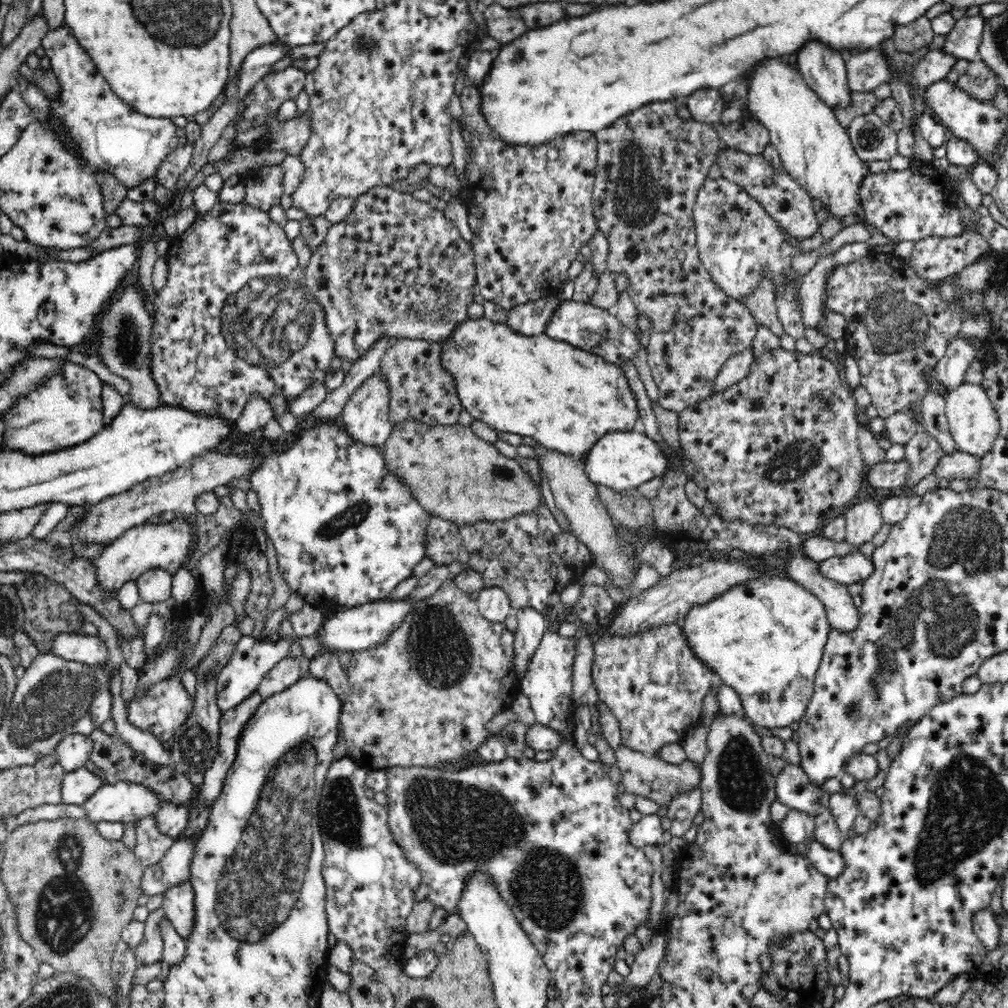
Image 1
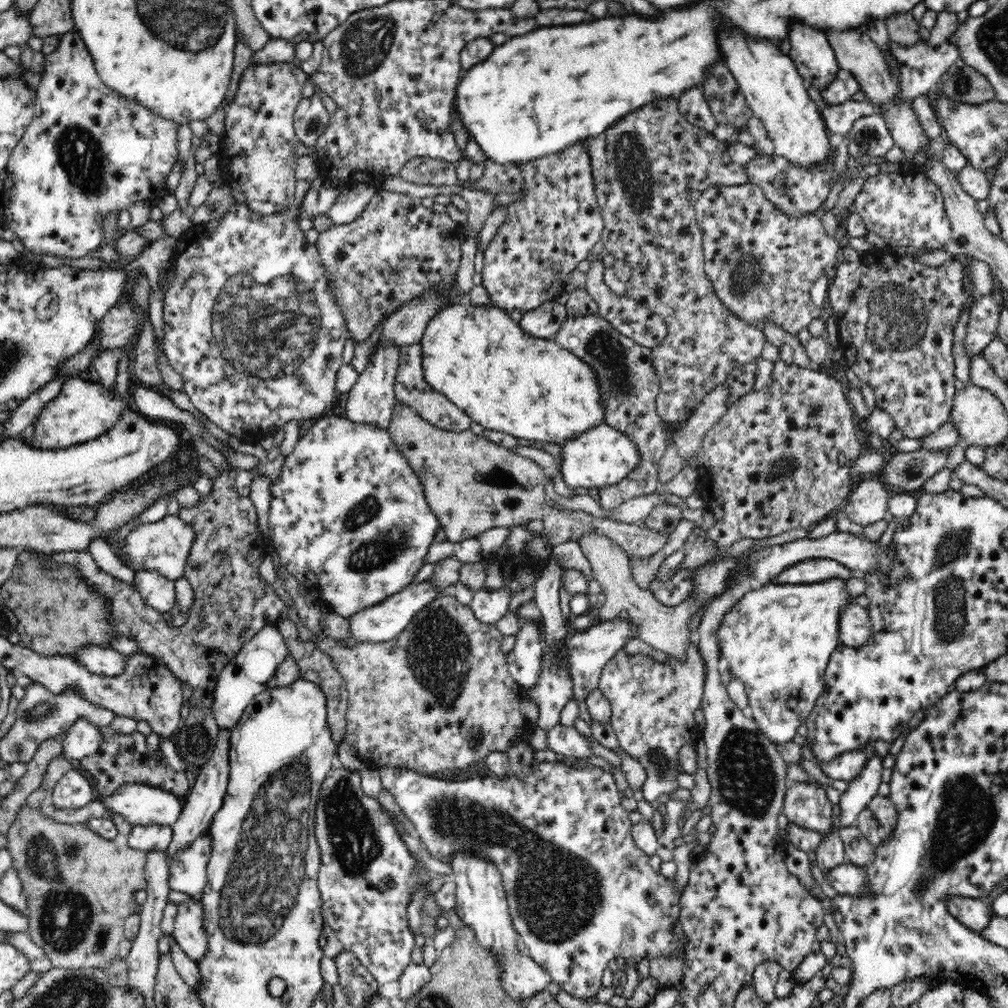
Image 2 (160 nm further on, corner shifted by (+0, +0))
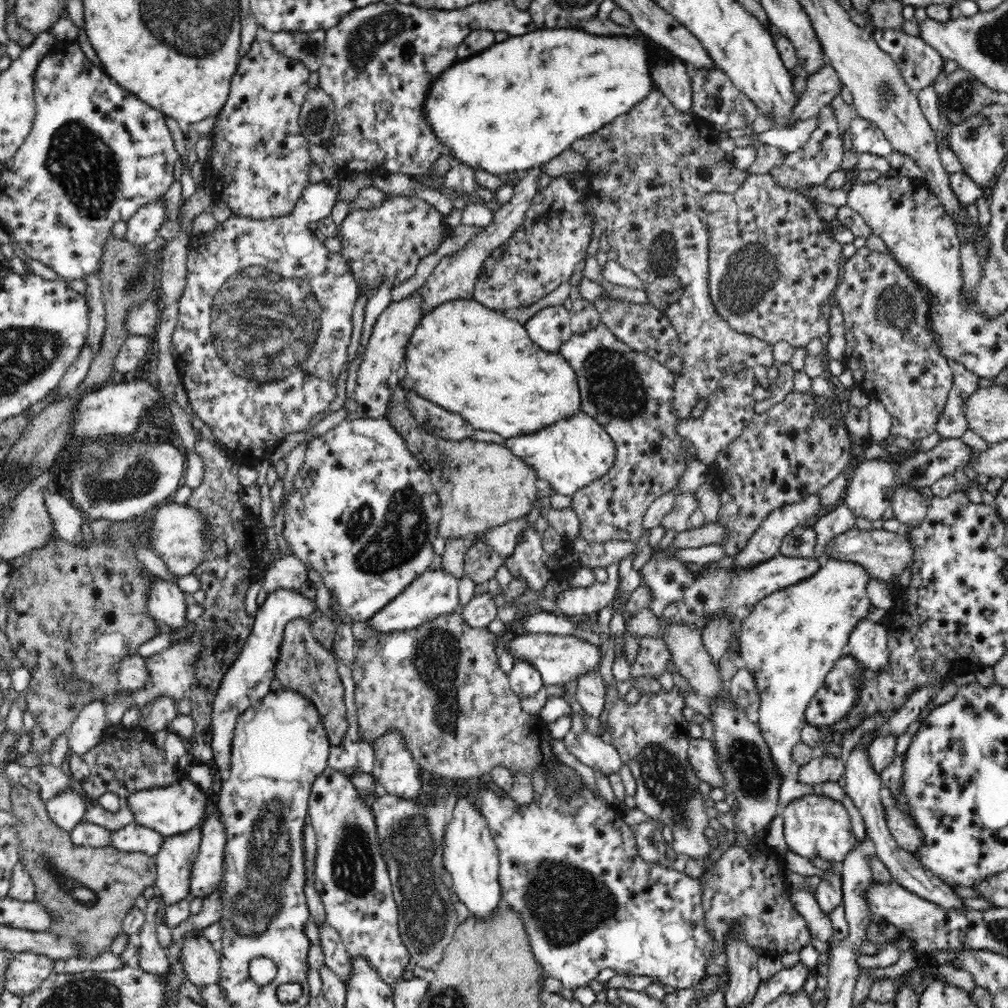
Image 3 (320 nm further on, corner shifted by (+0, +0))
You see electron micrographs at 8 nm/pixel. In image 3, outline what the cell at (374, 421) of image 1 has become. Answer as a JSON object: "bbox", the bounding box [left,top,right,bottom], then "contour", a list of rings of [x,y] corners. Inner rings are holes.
{"bbox":[352,291,423,418],"contour":[[[415,291],[410,297],[392,301],[372,327],[368,344],[364,347],[363,361],[357,373],[354,401],[356,412],[352,418],[380,418],[387,414],[393,390],[400,386],[399,380],[406,374],[405,348],[415,326],[423,317],[422,297]]]}

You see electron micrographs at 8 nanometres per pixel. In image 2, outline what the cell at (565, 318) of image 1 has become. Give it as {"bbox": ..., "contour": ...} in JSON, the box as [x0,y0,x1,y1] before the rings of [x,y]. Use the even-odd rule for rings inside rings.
{"bbox":[554,314,668,511],"contour":[[[567,314],[554,341],[593,368],[598,377],[602,406],[607,408],[603,414],[603,422],[630,437],[640,452],[638,468],[632,470],[622,482],[600,488],[597,503],[604,511],[612,511],[626,500],[657,492],[661,487],[661,480],[658,479],[659,465],[667,450],[665,428],[668,425],[657,413],[656,398],[660,394],[661,382],[652,363],[651,349],[622,336],[599,314]]]}

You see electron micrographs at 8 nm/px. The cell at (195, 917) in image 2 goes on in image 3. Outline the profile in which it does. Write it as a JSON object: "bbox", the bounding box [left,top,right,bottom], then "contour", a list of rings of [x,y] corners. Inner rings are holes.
{"bbox":[180,935,221,989],"contour":[[[202,935],[184,938],[180,944],[185,973],[192,984],[202,989],[221,981],[221,954],[215,946]]]}

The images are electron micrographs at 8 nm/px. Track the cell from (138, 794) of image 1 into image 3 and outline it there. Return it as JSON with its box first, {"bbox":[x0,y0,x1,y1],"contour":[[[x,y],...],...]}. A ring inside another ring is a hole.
{"bbox":[124,779,211,837],"contour":[[[180,779],[167,787],[140,790],[128,796],[124,801],[130,805],[136,817],[136,823],[151,828],[164,837],[192,830],[194,826],[198,826],[206,819],[211,809],[211,795],[204,792],[191,779]]]}

